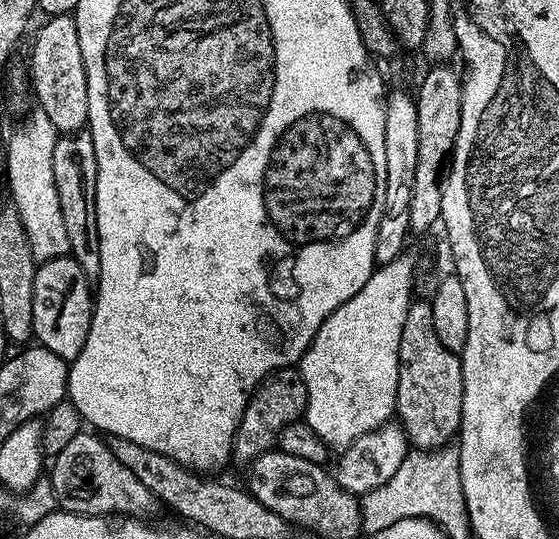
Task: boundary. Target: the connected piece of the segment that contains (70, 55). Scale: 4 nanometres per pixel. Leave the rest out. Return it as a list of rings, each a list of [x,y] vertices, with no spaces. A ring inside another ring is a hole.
[[[49,16],[44,26],[36,33],[36,42],[32,45],[32,77],[30,73],[30,89],[36,92],[35,104],[42,111],[46,111],[46,116],[49,117],[50,123],[54,123],[57,134],[63,135],[65,133],[76,133],[82,128],[85,128],[88,123],[88,88],[86,87],[86,71],[82,63],[82,47],[78,47],[78,27],[76,26],[75,16]]]

